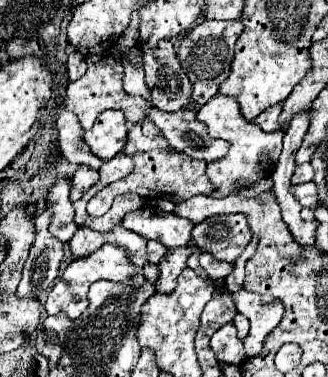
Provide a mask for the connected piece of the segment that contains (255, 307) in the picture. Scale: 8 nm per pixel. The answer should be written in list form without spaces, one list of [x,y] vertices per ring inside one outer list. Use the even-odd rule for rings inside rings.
[[[246,289],[234,293],[234,303],[238,313],[242,313],[250,321],[250,333],[244,339],[246,359],[260,355],[264,337],[280,323],[284,307],[278,299],[268,295],[258,295]]]

